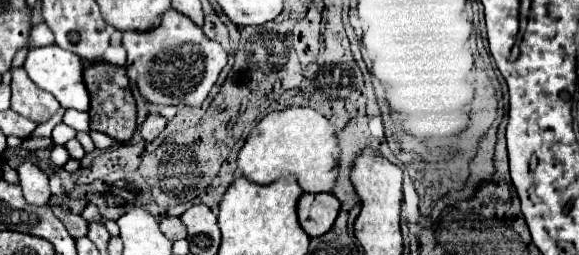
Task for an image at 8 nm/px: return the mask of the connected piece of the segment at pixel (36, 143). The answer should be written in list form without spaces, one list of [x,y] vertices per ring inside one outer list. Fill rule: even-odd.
[[[28,137],[22,141],[22,147],[30,149],[30,151],[48,149],[48,147],[52,147],[52,137]]]

